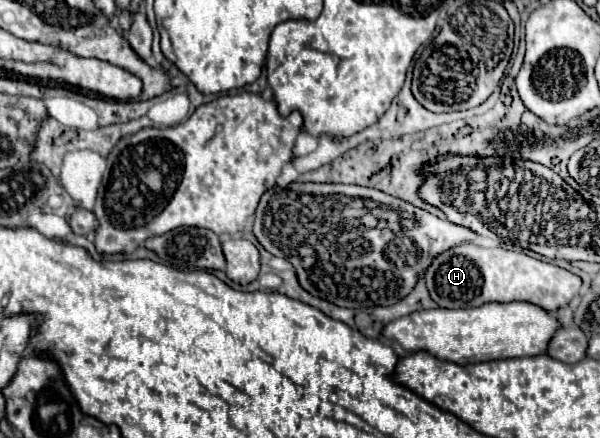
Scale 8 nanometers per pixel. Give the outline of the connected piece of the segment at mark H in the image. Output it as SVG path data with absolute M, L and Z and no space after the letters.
M460 244L440 254L426 272L426 286L430 298L442 308L472 308L486 302L524 300L556 312L578 296L582 280L554 264L536 260L528 254L506 248L484 248L476 244Z

